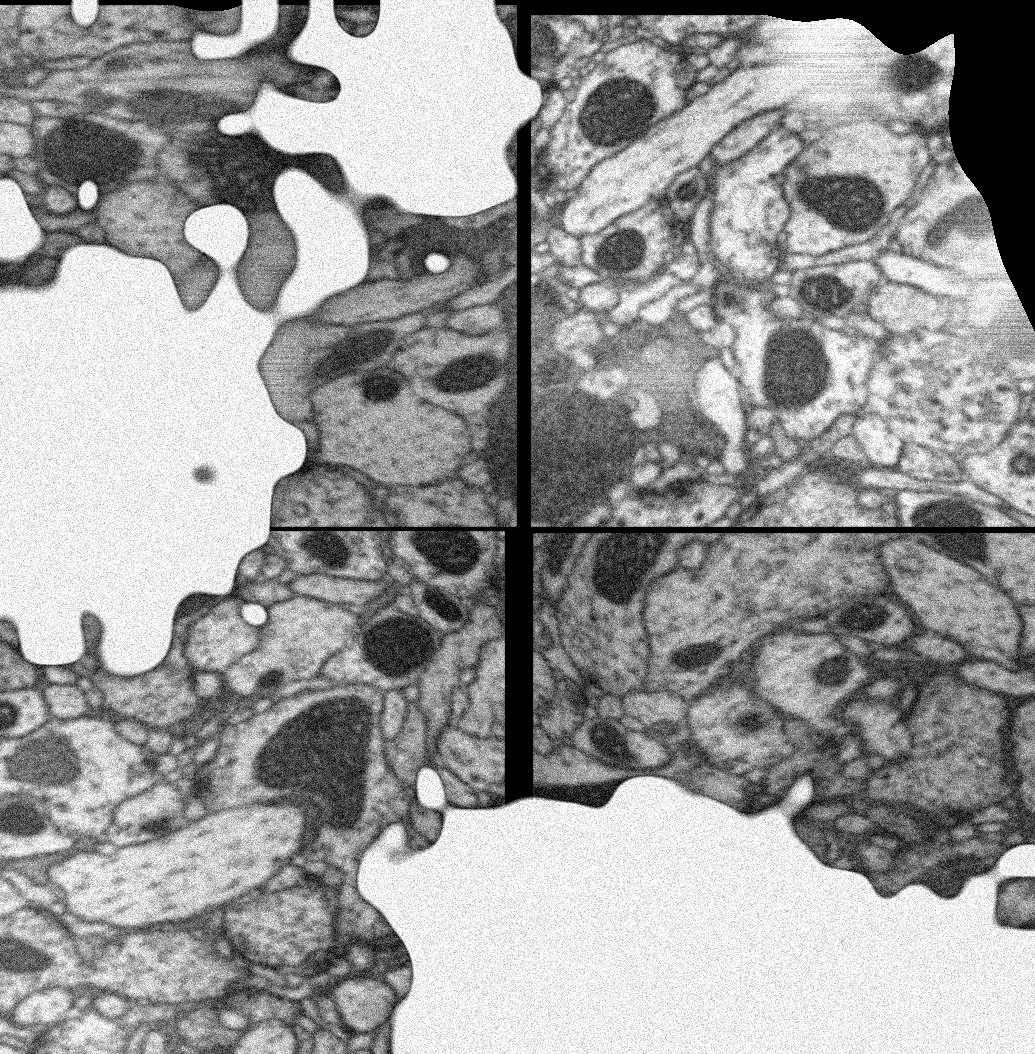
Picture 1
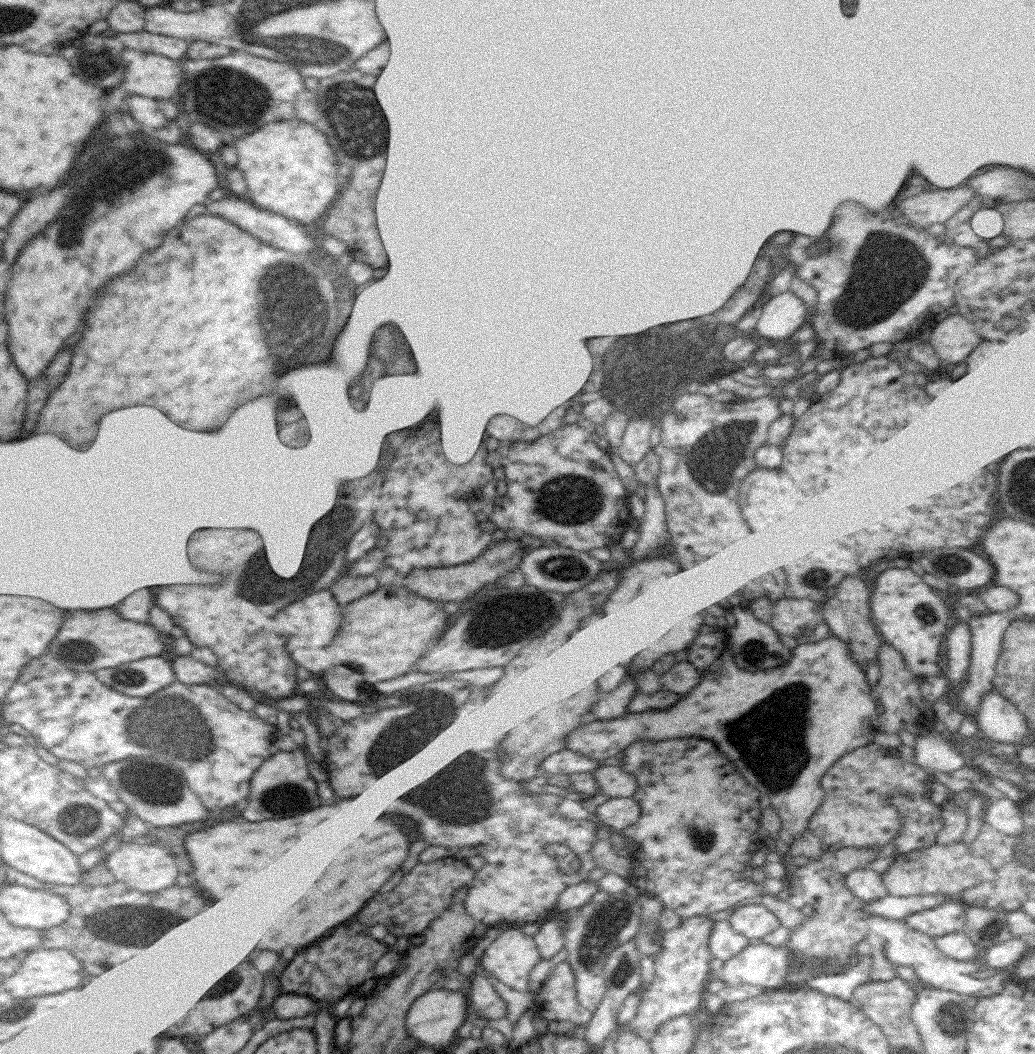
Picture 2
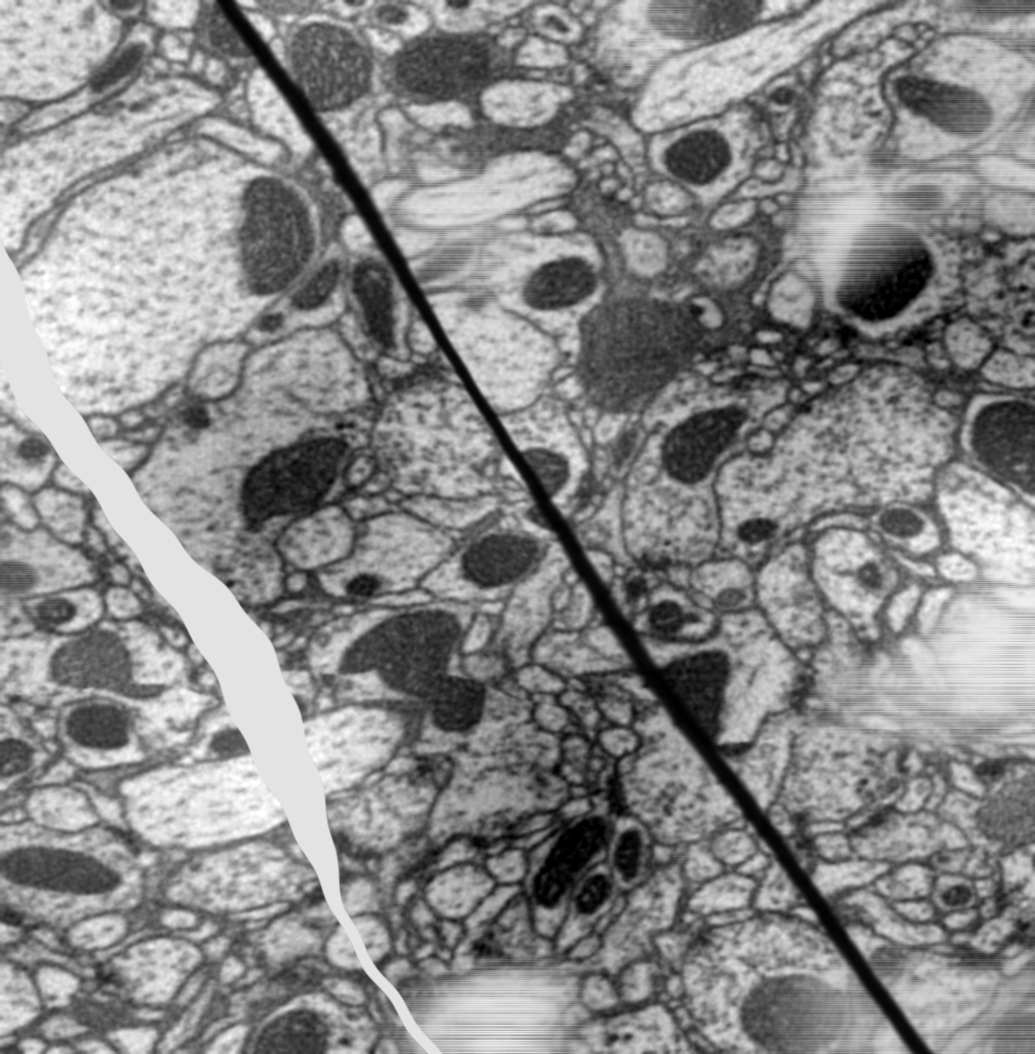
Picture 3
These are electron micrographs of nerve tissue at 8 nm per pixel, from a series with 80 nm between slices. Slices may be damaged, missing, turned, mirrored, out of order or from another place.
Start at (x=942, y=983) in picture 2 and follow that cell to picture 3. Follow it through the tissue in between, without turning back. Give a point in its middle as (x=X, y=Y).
(x=873, y=910)

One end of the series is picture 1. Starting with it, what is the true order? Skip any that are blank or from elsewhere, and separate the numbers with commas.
1, 3, 2

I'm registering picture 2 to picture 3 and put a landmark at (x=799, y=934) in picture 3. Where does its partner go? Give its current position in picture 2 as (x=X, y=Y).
(x=825, y=1007)

